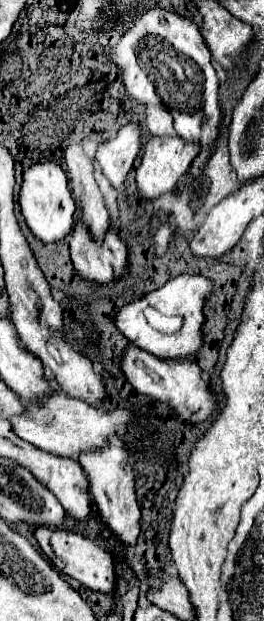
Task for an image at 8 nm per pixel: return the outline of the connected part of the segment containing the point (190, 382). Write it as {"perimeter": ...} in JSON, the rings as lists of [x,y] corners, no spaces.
{"perimeter":[[[127,345],[123,353],[119,355],[119,369],[131,387],[143,395],[149,395],[157,401],[169,403],[173,411],[191,423],[201,423],[207,421],[215,409],[215,397],[207,389],[209,385],[201,377],[201,369],[197,363],[187,361],[187,359],[159,359],[147,351],[141,351],[135,345]]]}

